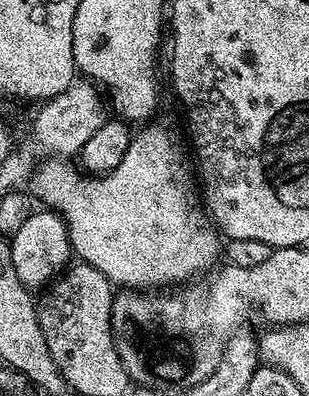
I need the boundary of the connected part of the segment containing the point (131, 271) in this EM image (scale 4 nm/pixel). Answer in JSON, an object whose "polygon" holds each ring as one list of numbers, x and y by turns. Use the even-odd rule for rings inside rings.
{"polygon":[[150,122,148,125,145,125,150,125,150,127,145,127,141,132,138,133,137,131,136,134,132,136,132,146,127,149,123,159,115,165,112,171,106,171,100,177,90,177,88,174,82,173,76,167,77,172,76,169,69,164,72,162,65,157,49,157,44,161,38,162,31,176,33,195,41,202,38,204,56,211,57,214,65,220,66,229,69,231,72,254,76,256,80,262,89,263,95,269,99,269,99,273,106,275,110,283,121,289,165,289,170,285,181,285,186,281,196,280,198,276,200,276,197,275,200,271,206,270,205,272,208,272,210,268,218,262,218,260,216,261,217,255,219,259,219,243,217,247,219,232,213,220,209,218,209,212,205,210,205,204,202,196,199,194,199,183,195,178,195,167,191,162,191,155,187,150,186,140,182,138,182,136,181,140,171,128,164,127,163,124,152,123,153,122]]}

